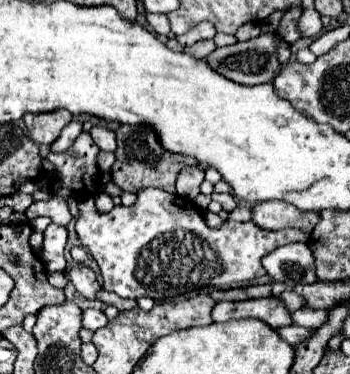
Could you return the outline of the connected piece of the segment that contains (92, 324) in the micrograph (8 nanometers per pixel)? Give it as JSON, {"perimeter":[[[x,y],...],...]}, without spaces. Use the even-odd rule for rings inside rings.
{"perimeter":[[[95,308],[83,310],[83,328],[87,328],[87,330],[99,330],[107,322],[109,320],[107,320],[107,316],[101,310],[95,310]]]}

